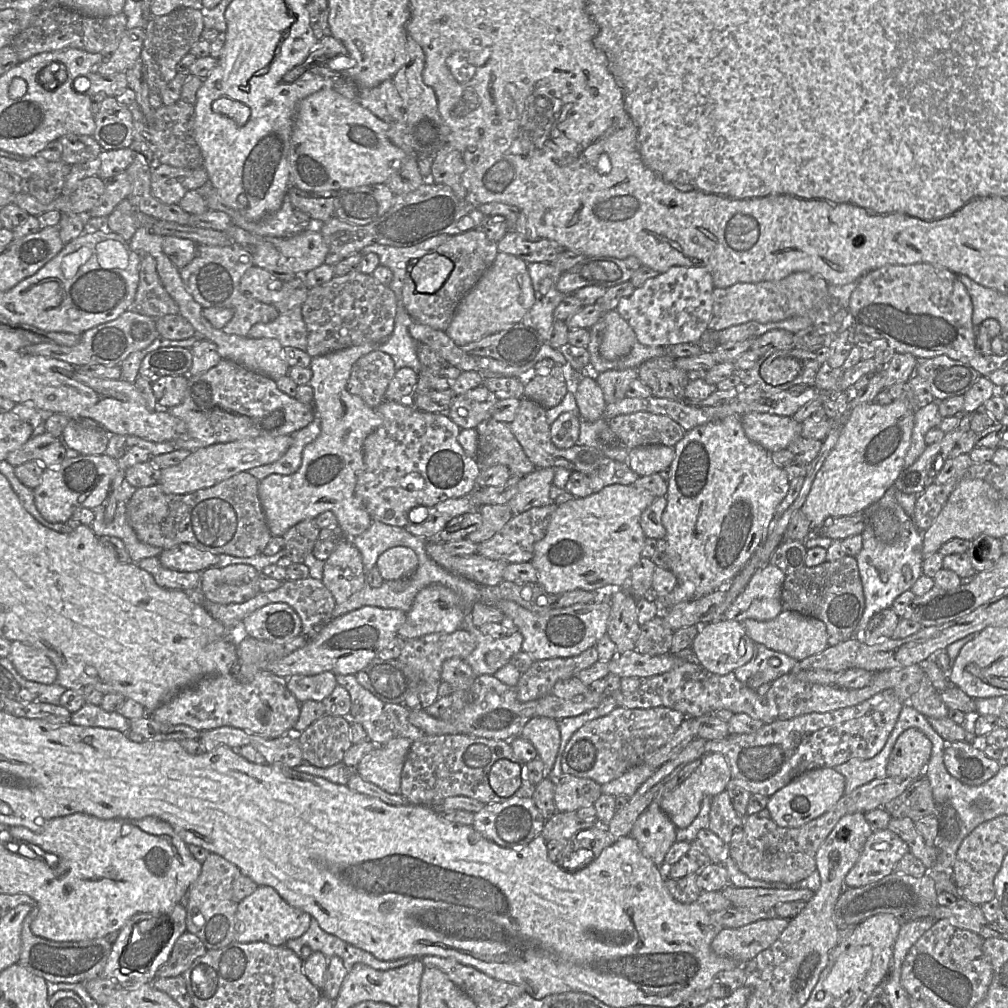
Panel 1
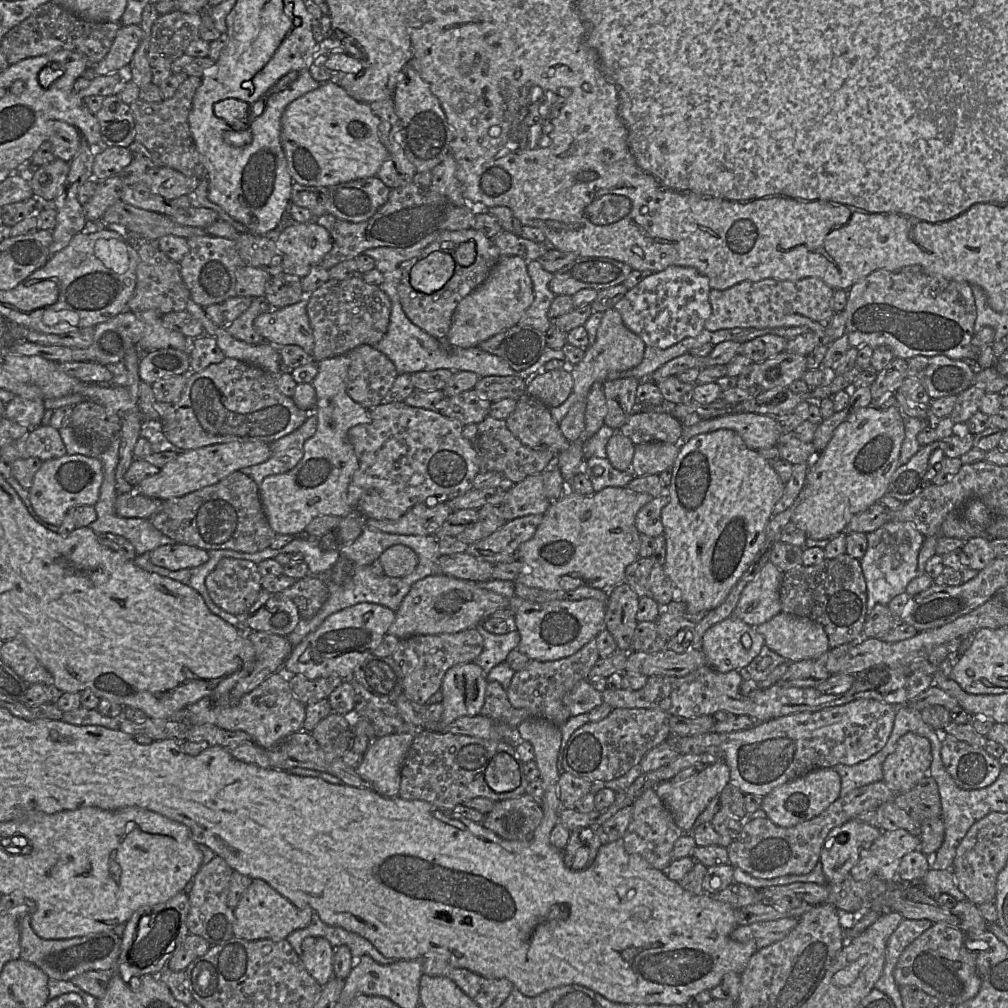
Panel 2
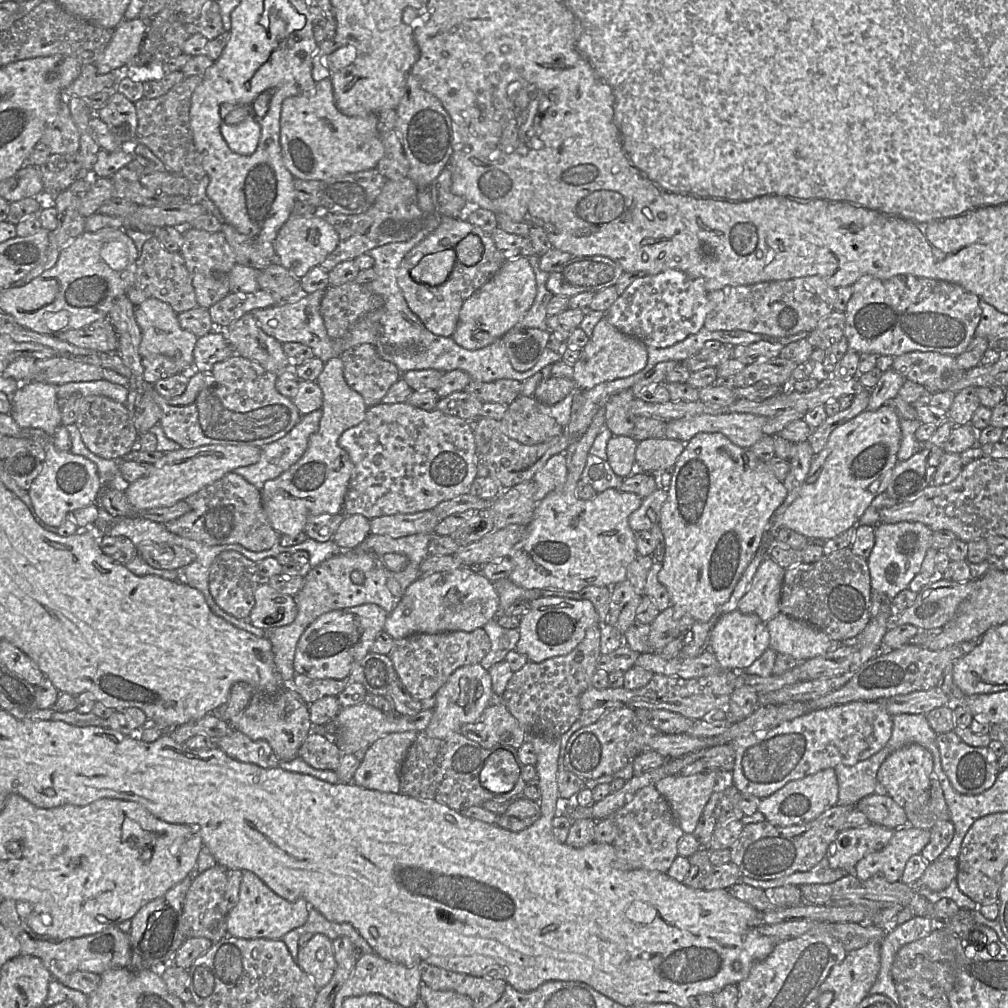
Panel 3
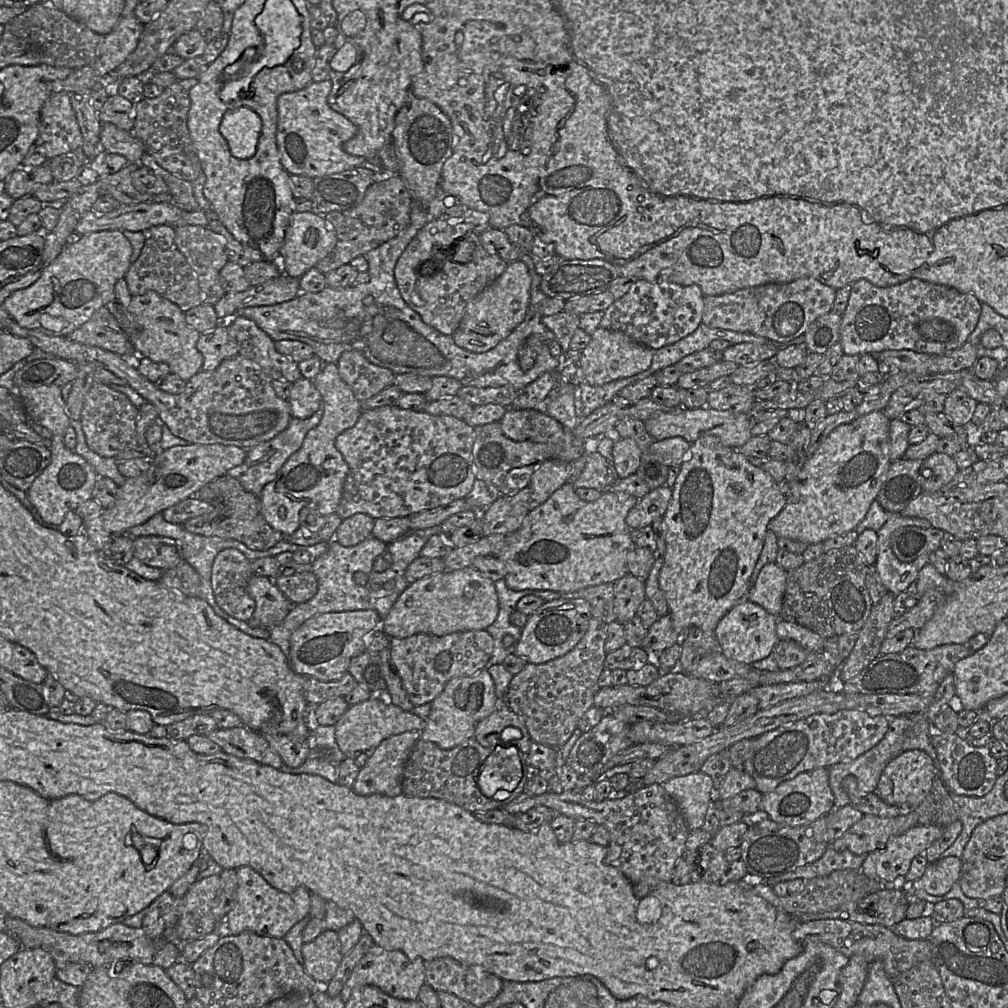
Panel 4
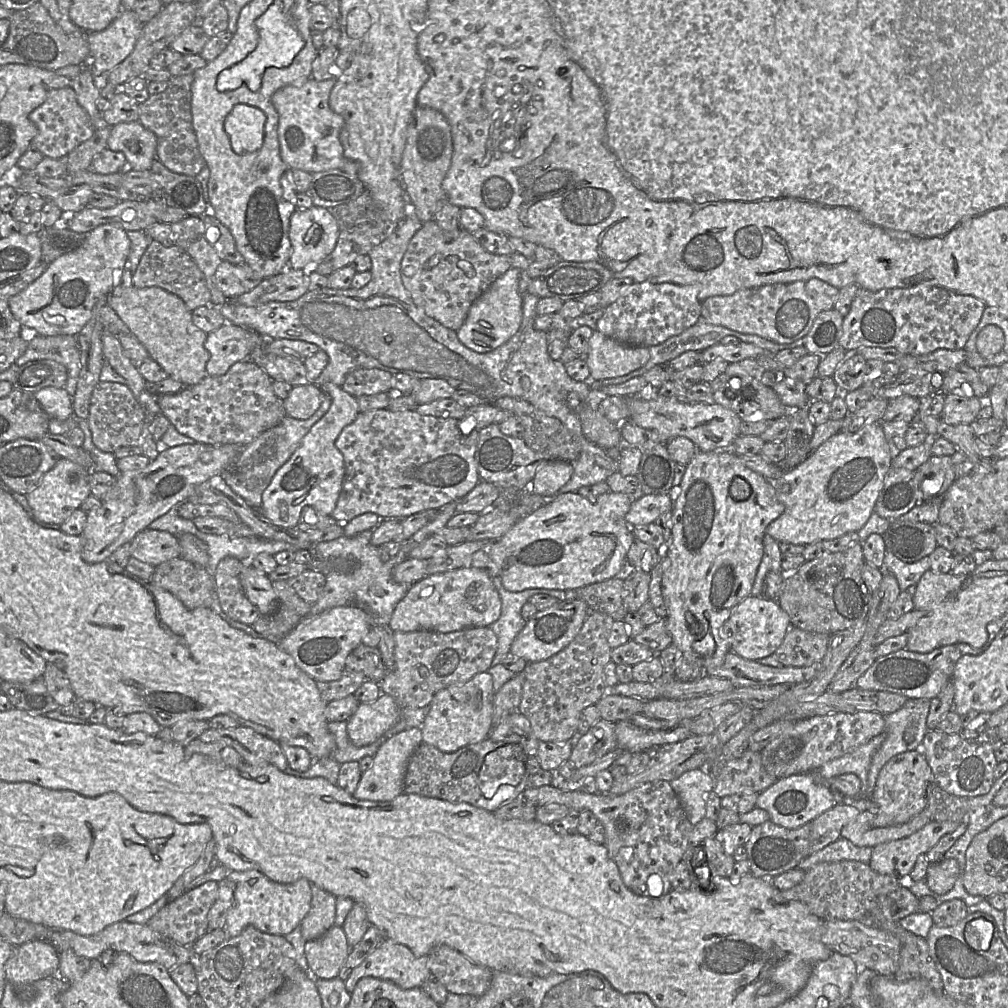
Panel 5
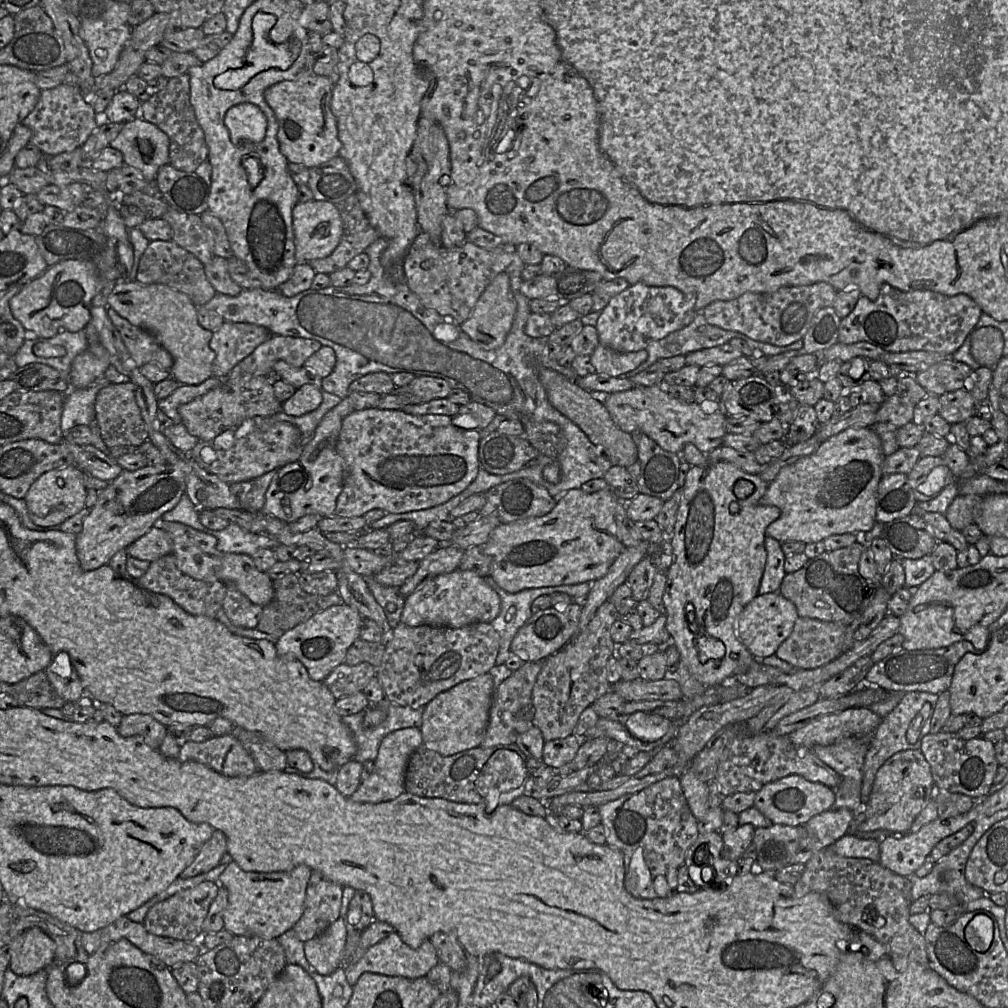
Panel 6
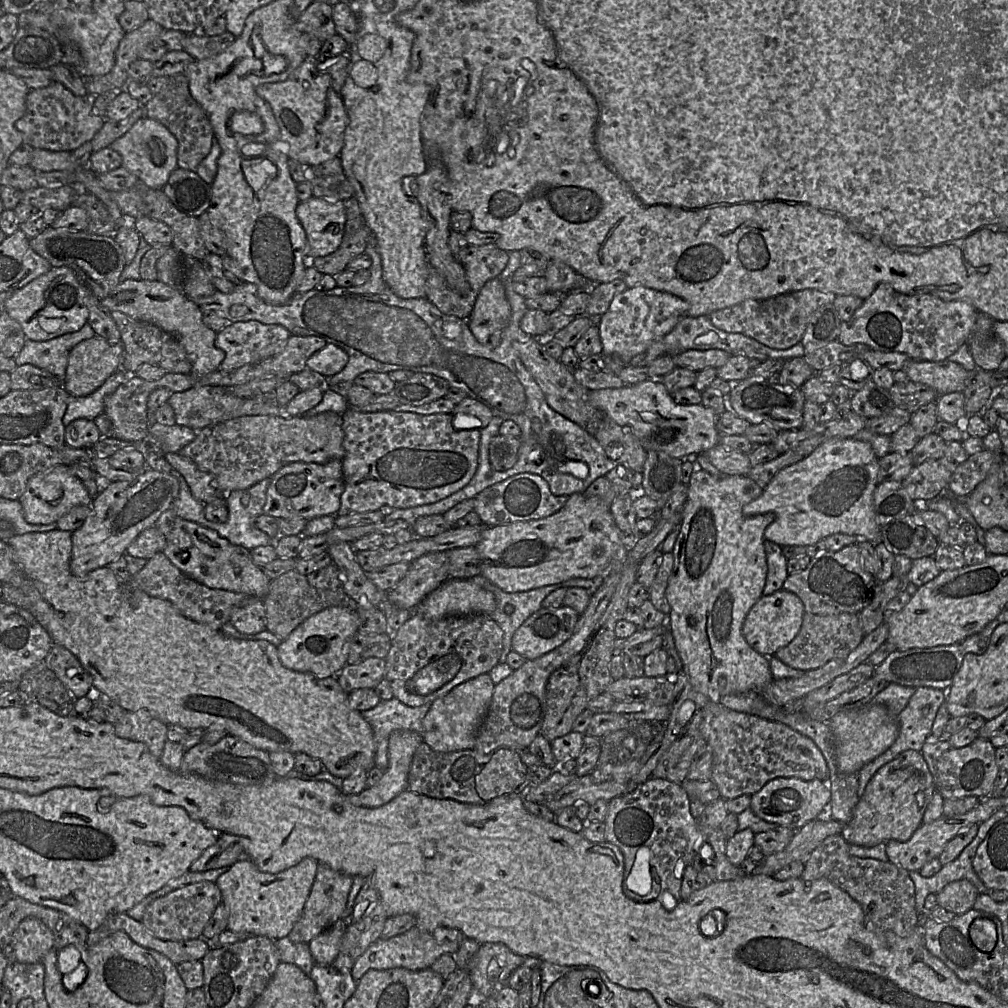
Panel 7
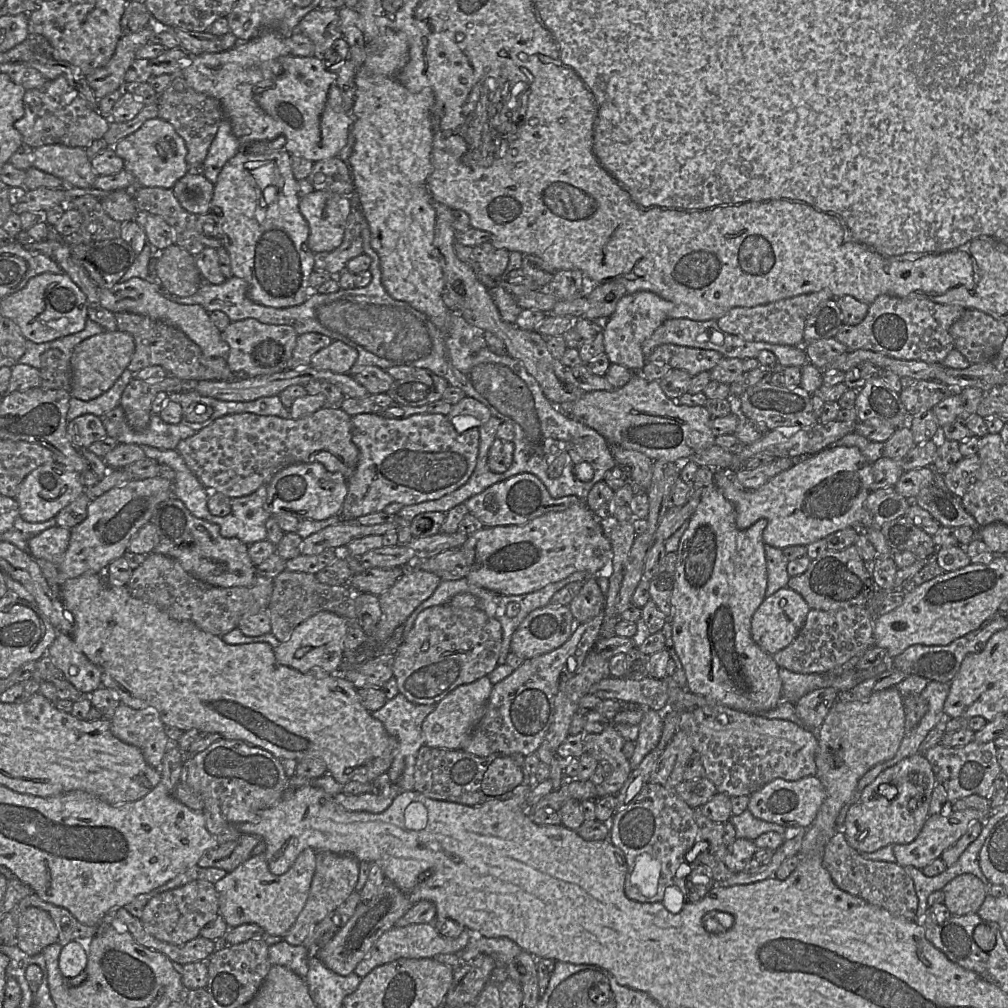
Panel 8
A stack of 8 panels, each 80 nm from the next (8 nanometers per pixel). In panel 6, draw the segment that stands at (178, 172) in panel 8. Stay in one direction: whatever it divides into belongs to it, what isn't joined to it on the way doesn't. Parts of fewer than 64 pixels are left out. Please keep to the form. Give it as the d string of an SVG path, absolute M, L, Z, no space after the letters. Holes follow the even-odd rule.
M137 116L123 123L118 136L109 144L121 151L124 164L138 169L149 182L155 182L159 168L169 163L169 138L156 125Z

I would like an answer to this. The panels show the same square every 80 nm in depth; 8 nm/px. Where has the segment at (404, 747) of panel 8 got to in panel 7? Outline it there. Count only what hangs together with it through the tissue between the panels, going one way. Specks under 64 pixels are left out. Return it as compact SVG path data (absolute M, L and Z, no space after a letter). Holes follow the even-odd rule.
M393 697L389 700L381 699L375 707L360 712L372 727L377 748L379 740L388 739L396 729L412 730L422 735L423 719L430 705L425 703L411 707Z

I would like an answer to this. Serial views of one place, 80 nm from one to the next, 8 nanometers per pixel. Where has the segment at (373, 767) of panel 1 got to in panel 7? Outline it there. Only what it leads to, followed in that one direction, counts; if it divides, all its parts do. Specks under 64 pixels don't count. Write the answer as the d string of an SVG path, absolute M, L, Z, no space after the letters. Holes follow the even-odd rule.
M393 730L388 738L388 765L379 782L359 793L346 795L346 799L355 806L374 808L406 790L413 755L422 741L422 735L415 731Z

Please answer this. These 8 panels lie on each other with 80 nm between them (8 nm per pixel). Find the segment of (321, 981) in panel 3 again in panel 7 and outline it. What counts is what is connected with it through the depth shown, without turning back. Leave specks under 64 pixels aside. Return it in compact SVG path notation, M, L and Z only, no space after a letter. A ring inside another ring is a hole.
M339 919L308 943L315 964L330 966L333 963L346 928L347 922Z

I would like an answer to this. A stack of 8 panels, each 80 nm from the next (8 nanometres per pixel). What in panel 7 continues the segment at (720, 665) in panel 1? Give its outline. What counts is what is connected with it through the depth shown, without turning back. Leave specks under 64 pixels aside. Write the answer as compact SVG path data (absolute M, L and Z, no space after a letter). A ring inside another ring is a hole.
M780 589L770 595L762 595L752 606L743 622L742 634L756 652L771 657L795 638L804 614L805 608L801 599L792 592Z

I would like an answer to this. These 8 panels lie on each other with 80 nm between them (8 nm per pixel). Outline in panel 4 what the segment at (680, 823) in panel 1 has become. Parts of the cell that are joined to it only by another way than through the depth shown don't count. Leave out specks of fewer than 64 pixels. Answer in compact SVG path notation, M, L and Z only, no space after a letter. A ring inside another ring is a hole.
M697 771L671 778L662 787L677 804L688 829L700 829L714 797L715 785L712 778Z

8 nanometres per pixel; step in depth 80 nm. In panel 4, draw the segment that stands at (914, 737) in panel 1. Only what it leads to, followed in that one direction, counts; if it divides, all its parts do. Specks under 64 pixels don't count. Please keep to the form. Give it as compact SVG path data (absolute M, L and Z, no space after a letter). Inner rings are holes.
M906 750L894 757L879 778L876 793L888 805L897 806L901 813L914 811L929 794L934 779L939 777L932 758L923 750Z

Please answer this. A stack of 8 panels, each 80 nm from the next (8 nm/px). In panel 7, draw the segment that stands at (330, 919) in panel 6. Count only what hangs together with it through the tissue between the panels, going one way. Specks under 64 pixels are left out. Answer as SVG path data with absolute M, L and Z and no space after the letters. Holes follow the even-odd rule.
M318 863L309 896L300 918L294 924L289 935L287 935L289 939L296 943L309 943L334 922L344 919L346 901L352 884L352 876L335 871L325 864Z

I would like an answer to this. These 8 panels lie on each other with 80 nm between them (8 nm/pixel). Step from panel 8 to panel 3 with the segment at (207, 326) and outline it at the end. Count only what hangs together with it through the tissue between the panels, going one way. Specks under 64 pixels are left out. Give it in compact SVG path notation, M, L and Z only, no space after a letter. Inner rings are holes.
M148 298L134 308L134 316L141 330L139 354L141 358L154 355L165 355L180 362L183 372L193 369L193 351L198 337L192 332L181 328L177 313L173 308L156 298Z

